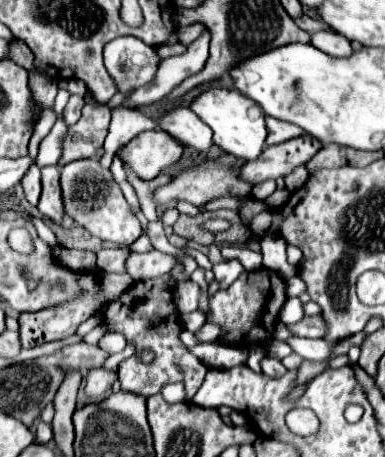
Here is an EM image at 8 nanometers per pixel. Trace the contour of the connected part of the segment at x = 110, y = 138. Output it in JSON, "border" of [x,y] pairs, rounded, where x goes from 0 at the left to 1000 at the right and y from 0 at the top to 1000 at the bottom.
{"border":[[[291,236],[291,267],[286,267],[286,289],[275,298],[270,324],[275,337],[257,348],[268,368],[283,370],[291,357],[291,341],[306,333],[317,315],[332,315],[348,298],[358,298],[374,284],[405,280],[400,263],[390,263],[369,241],[358,236]]]}

